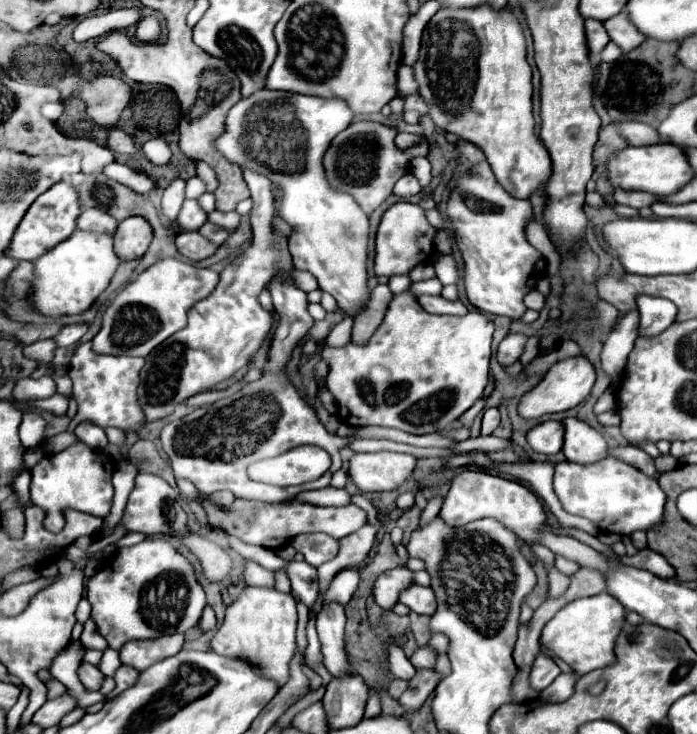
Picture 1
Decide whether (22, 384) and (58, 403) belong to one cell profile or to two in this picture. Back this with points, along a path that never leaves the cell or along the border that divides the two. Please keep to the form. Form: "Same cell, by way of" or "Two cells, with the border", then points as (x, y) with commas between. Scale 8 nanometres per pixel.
Two cells, with the border (27, 404), (32, 403), (36, 400), (48, 399), (49, 397), (52, 397), (53, 395), (57, 394)

